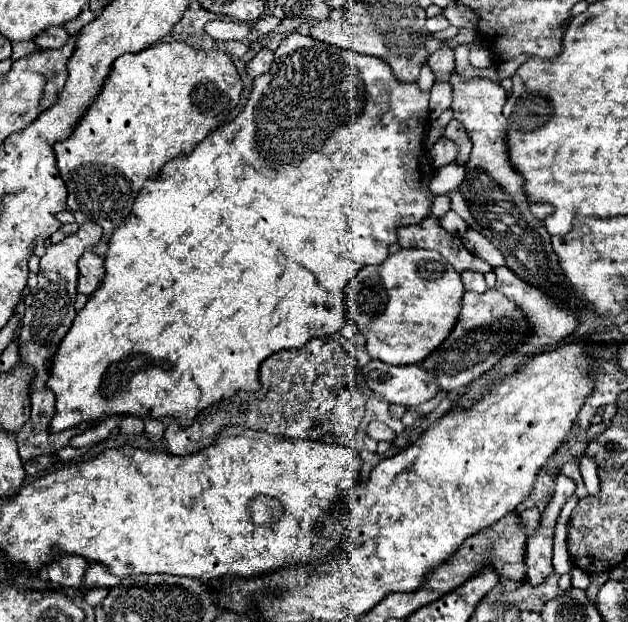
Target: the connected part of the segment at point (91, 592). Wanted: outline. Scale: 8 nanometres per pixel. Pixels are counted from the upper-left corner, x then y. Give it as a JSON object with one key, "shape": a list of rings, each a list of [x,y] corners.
{"shape":[[[91,586],[91,588],[87,590],[87,594],[85,594],[85,600],[87,600],[87,604],[91,604],[91,606],[101,604],[103,598],[107,596],[107,592],[109,592],[109,588],[105,588],[105,586]]]}

